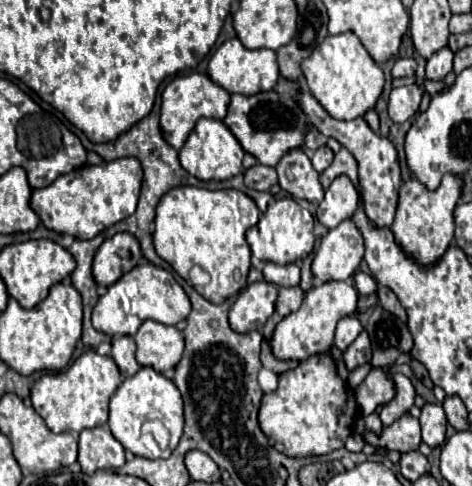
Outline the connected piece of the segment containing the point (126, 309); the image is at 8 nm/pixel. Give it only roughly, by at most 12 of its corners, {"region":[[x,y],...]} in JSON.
{"region":[[137,265],[99,297],[93,325],[135,335],[177,325],[191,301],[173,273]]}

